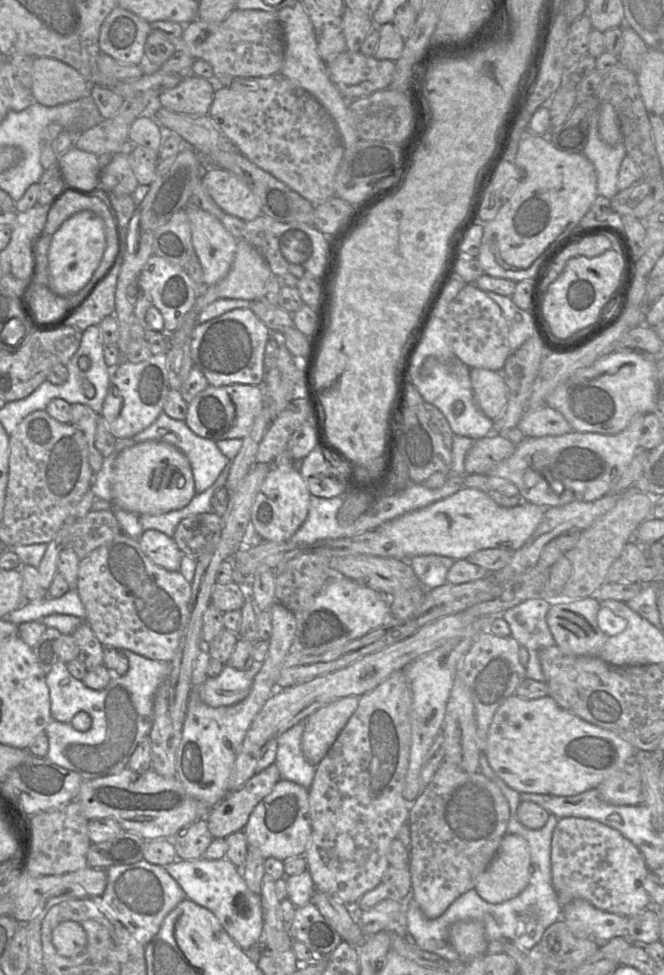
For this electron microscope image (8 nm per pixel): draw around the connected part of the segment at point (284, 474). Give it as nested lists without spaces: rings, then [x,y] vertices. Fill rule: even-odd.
[[[272,466],[252,506],[251,523],[254,531],[264,541],[289,541],[308,516],[310,495],[308,486],[298,470]]]

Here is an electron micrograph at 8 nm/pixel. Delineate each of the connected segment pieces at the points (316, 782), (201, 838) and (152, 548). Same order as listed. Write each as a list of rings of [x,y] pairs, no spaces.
[[[405,670],[395,672],[372,691],[362,695],[360,697],[357,710],[350,717],[326,756],[316,766],[316,773],[313,782],[308,789],[311,837],[305,854],[296,857],[305,858],[307,862],[306,869],[309,871],[312,877],[316,890],[327,894],[328,896],[338,900],[346,906],[356,908],[355,906],[360,898],[365,893],[373,890],[380,884],[383,875],[390,866],[387,859],[389,846],[394,839],[398,838],[401,827],[408,823],[410,807],[408,802],[403,797],[403,788],[408,771],[412,743],[412,731],[410,723],[411,703],[411,692],[406,681]]]
[[[199,819],[181,829],[175,836],[159,837],[156,840],[166,840],[173,844],[180,860],[196,860],[203,857],[213,839],[207,820]]]
[[[147,530],[138,539],[143,552],[158,566],[169,570],[179,571],[182,551],[175,540],[158,530]]]

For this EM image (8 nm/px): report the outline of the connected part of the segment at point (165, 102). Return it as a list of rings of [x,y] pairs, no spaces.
[[[187,73],[174,88],[158,97],[162,107],[176,113],[205,116],[213,102],[214,90],[206,78]]]

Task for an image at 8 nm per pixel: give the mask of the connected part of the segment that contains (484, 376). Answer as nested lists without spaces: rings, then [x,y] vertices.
[[[470,369],[473,397],[481,412],[491,420],[498,419],[508,402],[507,387],[500,372]]]

